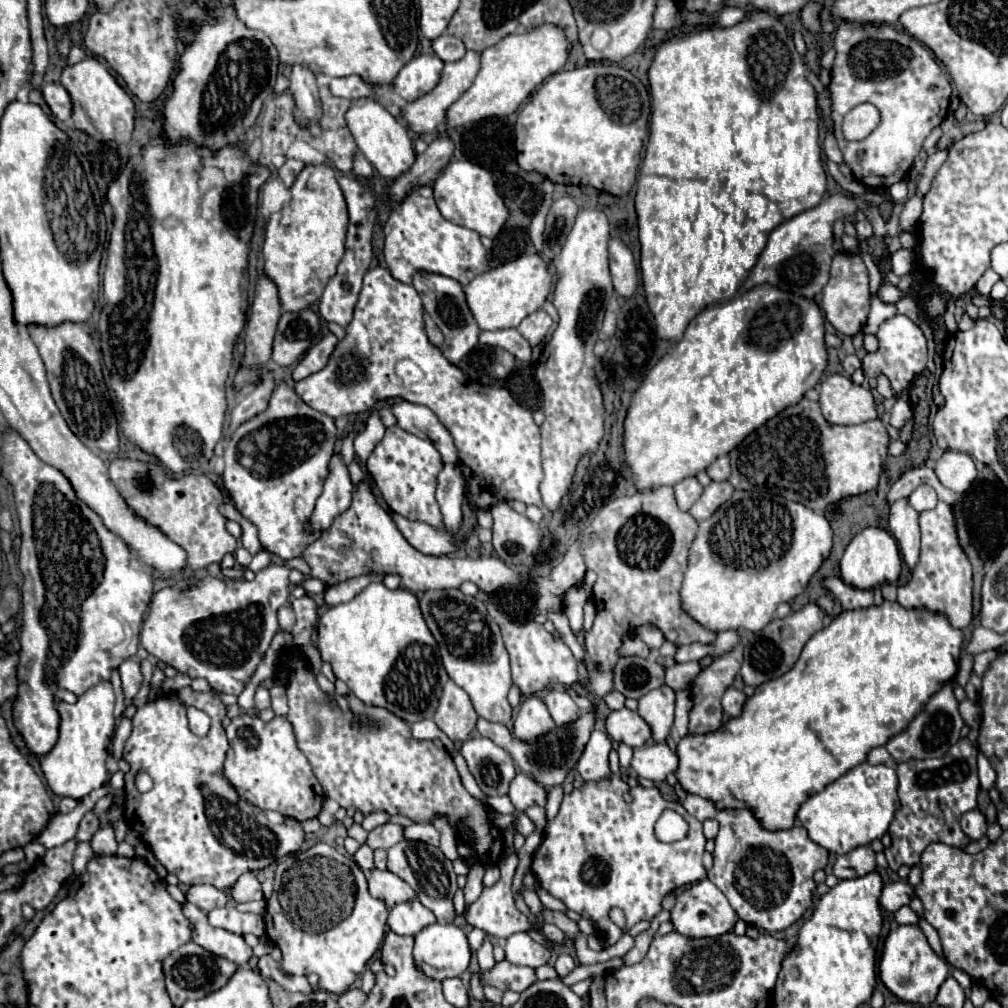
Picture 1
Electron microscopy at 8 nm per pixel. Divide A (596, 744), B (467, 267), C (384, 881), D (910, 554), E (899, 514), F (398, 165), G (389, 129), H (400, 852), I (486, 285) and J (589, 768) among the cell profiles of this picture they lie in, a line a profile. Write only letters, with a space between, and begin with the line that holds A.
A J
B
C
D E
F G
H
I

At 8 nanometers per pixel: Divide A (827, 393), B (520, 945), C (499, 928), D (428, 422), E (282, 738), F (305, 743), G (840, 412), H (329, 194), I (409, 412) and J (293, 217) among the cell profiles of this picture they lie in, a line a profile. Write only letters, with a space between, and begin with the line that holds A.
A G
B
C
D I
E
F
H J

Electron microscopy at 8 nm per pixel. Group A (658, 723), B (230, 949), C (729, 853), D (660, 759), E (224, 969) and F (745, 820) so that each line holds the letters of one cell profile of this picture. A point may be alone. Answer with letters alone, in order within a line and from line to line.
A
B
C F
D
E

